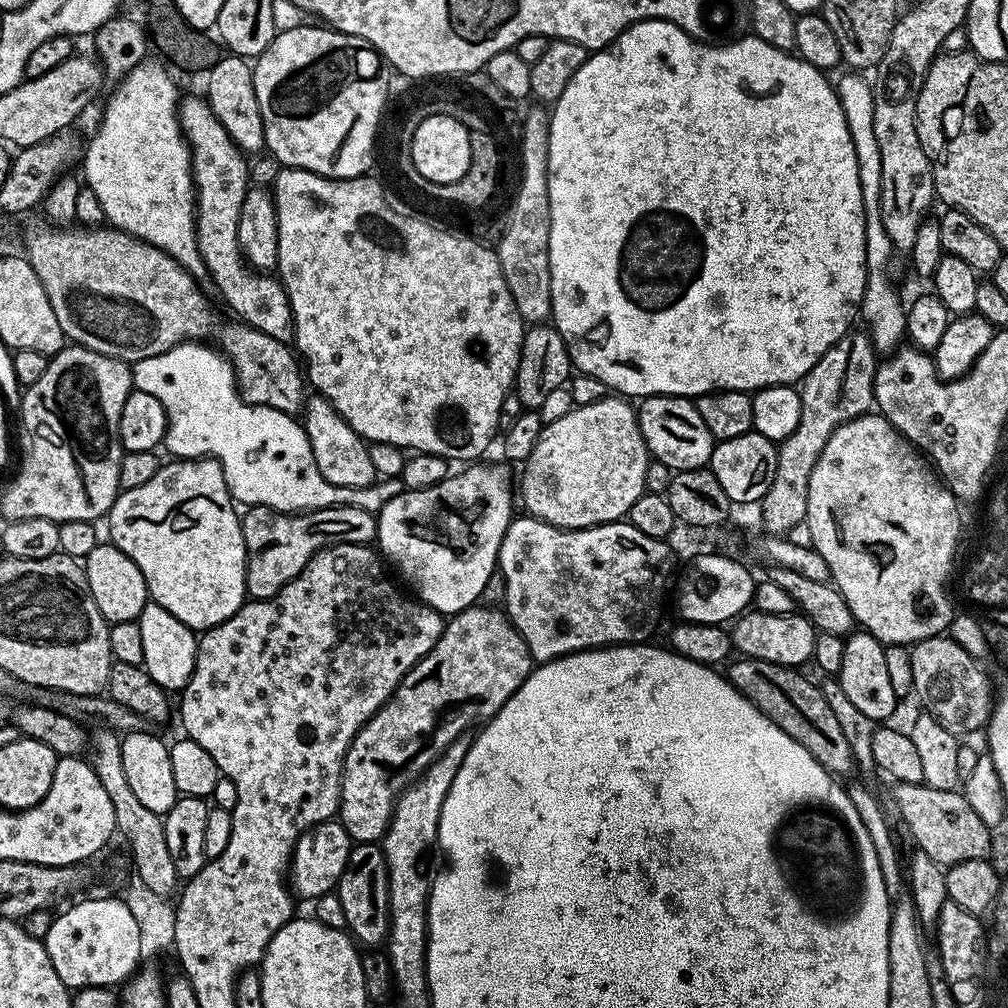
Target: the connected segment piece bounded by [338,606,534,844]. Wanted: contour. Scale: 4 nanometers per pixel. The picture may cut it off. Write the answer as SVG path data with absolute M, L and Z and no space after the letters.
M473 606L451 617L451 619L445 623L444 632L438 638L436 645L404 675L402 682L394 690L394 694L390 699L360 727L358 734L350 742L348 753L344 756L344 768L340 771L338 823L348 831L348 835L352 837L353 841L361 844L371 844L379 841L388 830L388 824L392 820L392 809L395 808L400 793L410 787L411 784L415 784L416 781L423 776L425 770L427 770L459 736L463 736L469 731L467 728L470 727L471 724L477 723L476 725L479 725L481 722L487 721L489 718L495 716L496 713L499 712L500 707L522 686L522 682L530 675L533 667L534 661L530 650L526 646L526 642L522 638L522 634L518 634L518 630L512 625L512 621L508 619L507 615L505 615L499 607Z

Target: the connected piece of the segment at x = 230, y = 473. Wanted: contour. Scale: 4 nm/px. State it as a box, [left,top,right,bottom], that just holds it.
[131,342,402,514]

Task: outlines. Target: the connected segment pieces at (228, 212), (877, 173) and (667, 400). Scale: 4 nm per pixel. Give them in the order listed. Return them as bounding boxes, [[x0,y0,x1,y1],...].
[[178,95,293,342],[835,74,908,354],[636,397,714,473]]

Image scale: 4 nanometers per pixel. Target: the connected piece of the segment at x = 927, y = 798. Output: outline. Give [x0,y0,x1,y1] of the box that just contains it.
[892,783,994,866]

